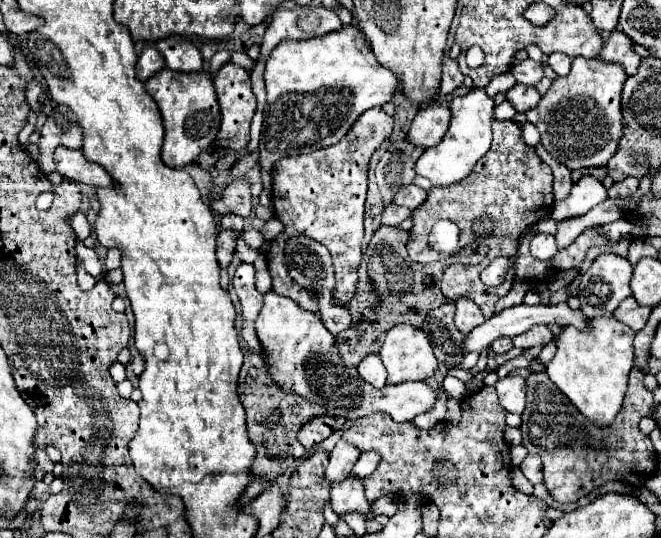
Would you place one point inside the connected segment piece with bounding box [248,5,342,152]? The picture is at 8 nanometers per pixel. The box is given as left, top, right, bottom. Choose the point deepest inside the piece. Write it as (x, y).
(306, 21)

